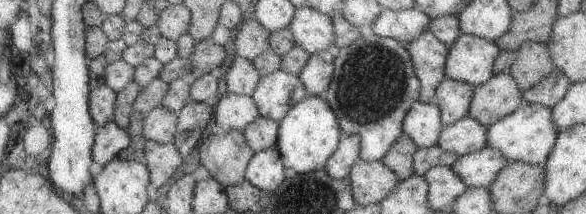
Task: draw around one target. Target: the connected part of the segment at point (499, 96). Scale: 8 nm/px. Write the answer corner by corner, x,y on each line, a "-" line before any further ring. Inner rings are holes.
497,73
474,87
467,116
482,127
488,127
517,110
521,104
521,91
514,80
508,73

